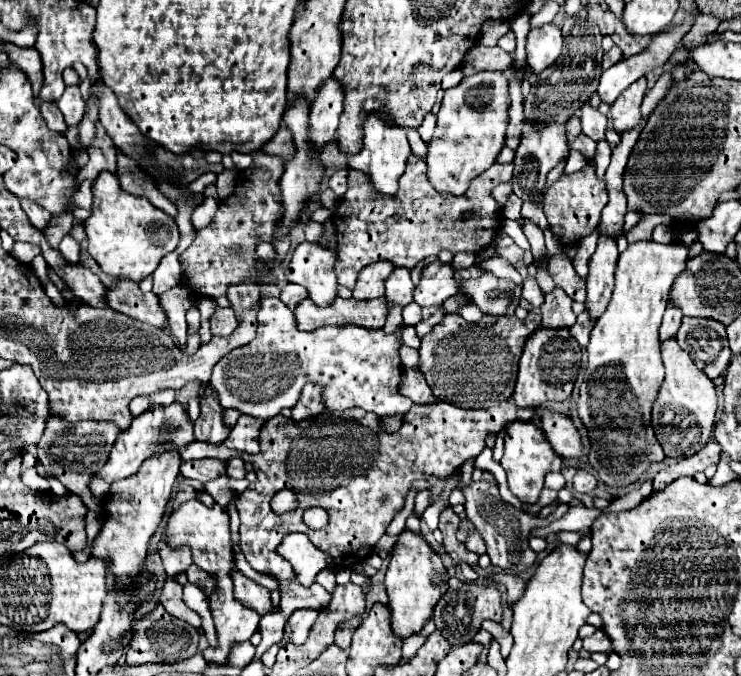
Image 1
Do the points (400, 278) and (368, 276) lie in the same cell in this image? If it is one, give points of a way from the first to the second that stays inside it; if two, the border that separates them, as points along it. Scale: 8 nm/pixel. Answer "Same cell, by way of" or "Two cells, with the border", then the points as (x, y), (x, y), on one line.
Two cells, with the border (384, 296), (385, 290), (383, 289), (383, 282), (384, 280), (387, 280), (389, 278), (389, 275), (396, 268)

